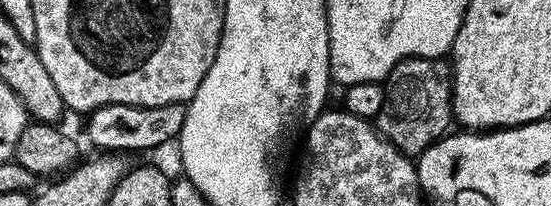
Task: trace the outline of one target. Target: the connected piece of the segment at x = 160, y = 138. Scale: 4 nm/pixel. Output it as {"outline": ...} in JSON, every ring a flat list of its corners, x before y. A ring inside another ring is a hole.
{"outline":[[172,103,170,105,156,105,155,107,141,107,140,105,104,105,89,112,86,123,86,135,96,147,116,153,135,153,146,151,149,147,162,147,165,143,173,144,178,134,184,129,186,104]]}

